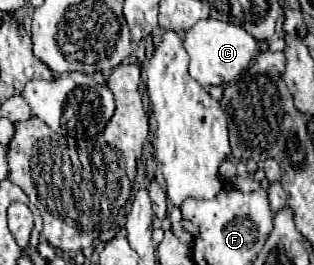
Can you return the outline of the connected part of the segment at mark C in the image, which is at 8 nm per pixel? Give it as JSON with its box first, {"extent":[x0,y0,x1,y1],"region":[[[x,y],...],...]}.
{"extent":[185,19,259,87],"region":[[[203,19],[185,35],[185,51],[189,53],[189,75],[203,87],[223,85],[241,75],[247,65],[259,55],[259,43],[243,27],[215,19]]]}

